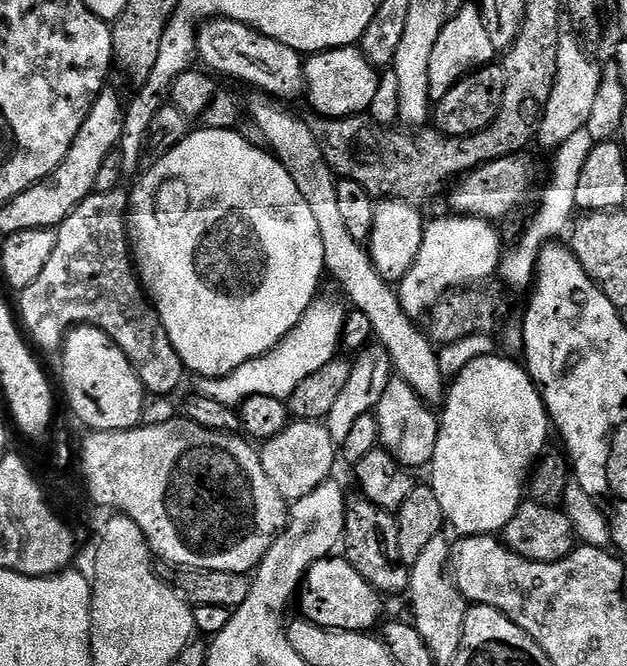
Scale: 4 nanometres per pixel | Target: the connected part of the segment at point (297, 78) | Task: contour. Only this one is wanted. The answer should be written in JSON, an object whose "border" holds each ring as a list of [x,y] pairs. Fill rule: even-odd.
{"border":[[[213,18],[199,25],[196,33],[196,56],[205,69],[217,77],[229,76],[241,80],[252,88],[261,88],[261,93],[280,102],[296,100],[305,95],[304,62],[305,57],[290,46],[274,38],[255,32],[237,20]],[[220,75],[220,76],[219,76]]]}

